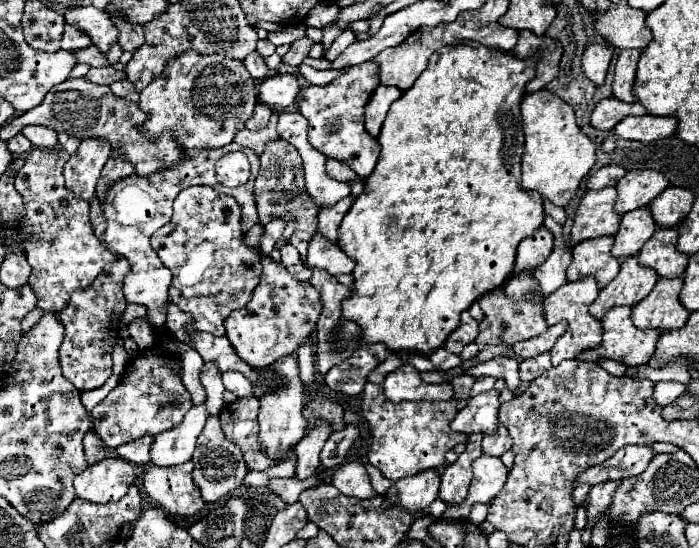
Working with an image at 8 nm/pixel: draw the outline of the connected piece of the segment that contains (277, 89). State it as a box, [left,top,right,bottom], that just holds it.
[258,73,300,109]

